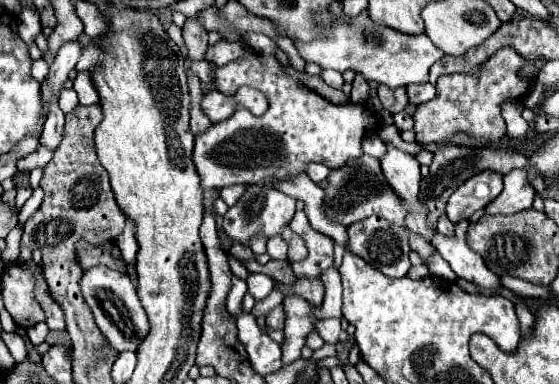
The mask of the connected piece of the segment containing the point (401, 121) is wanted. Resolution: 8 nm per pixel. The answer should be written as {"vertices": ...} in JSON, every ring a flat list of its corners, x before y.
{"vertices":[[399,112,393,114,393,124,403,132,403,130,411,130,413,128,413,118,407,112]]}

